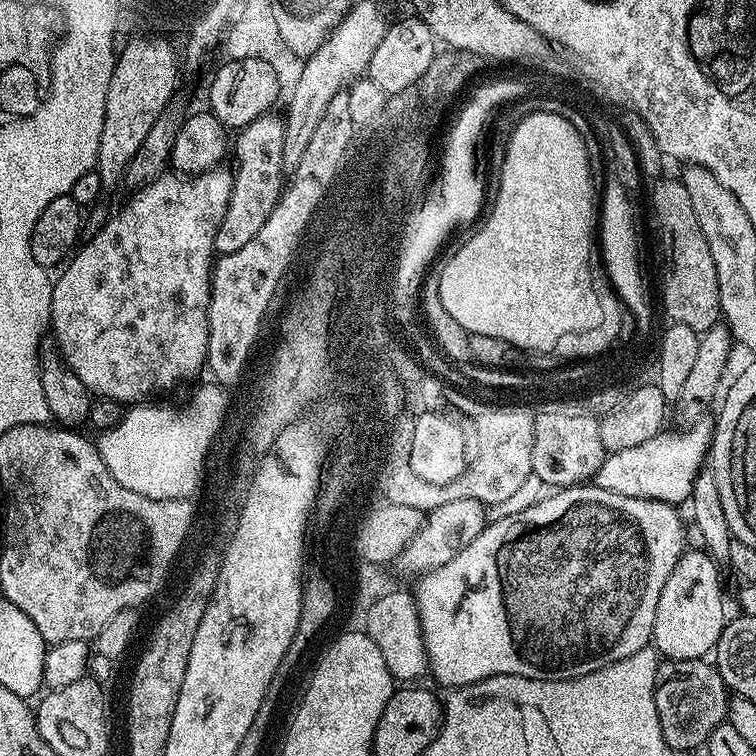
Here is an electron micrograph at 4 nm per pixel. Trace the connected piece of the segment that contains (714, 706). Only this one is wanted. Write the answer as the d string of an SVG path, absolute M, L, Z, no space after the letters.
M665 659L656 669L656 693L654 702L658 710L658 722L662 726L662 738L677 753L696 748L707 741L708 735L725 723L730 690L724 684L722 674L715 663L707 659Z

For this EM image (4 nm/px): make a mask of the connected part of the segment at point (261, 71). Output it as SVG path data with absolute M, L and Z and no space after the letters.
M246 57L233 60L217 70L217 77L207 87L206 100L213 115L228 130L245 128L259 116L267 116L273 111L280 96L280 76L271 64L272 60L262 57Z

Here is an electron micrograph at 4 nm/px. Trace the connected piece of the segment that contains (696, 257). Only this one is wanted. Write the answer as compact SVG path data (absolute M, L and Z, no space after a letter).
M680 178L660 180L652 188L652 212L656 215L656 224L660 227L660 244L664 247L664 260L668 269L664 272L664 289L660 296L664 299L664 312L671 323L690 326L697 334L710 330L721 319L720 299L718 298L718 273L714 270L714 257L710 254L710 245L698 224L690 202L689 191Z

